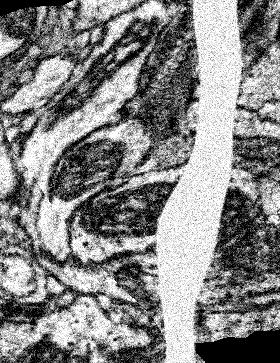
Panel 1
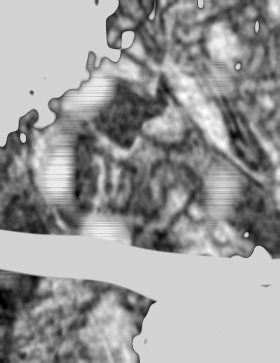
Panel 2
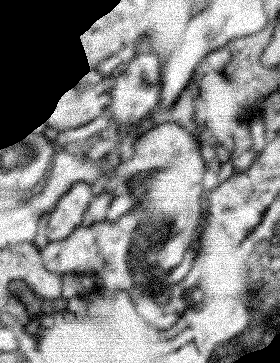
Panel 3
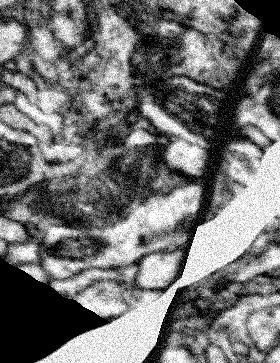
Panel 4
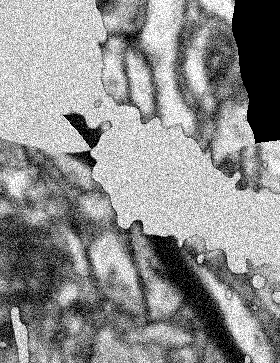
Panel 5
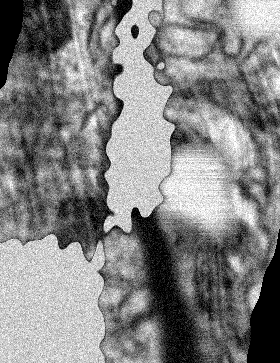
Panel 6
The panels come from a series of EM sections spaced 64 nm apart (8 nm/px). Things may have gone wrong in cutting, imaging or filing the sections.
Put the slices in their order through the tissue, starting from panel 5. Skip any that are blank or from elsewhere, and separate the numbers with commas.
5, 3, 2, 1, 6, 4

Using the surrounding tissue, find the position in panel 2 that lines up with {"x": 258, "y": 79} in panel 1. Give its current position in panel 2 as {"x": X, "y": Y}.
{"x": 201, "y": 235}

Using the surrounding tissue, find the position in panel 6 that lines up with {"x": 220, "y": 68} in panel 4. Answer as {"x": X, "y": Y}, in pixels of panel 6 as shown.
{"x": 68, "y": 152}

